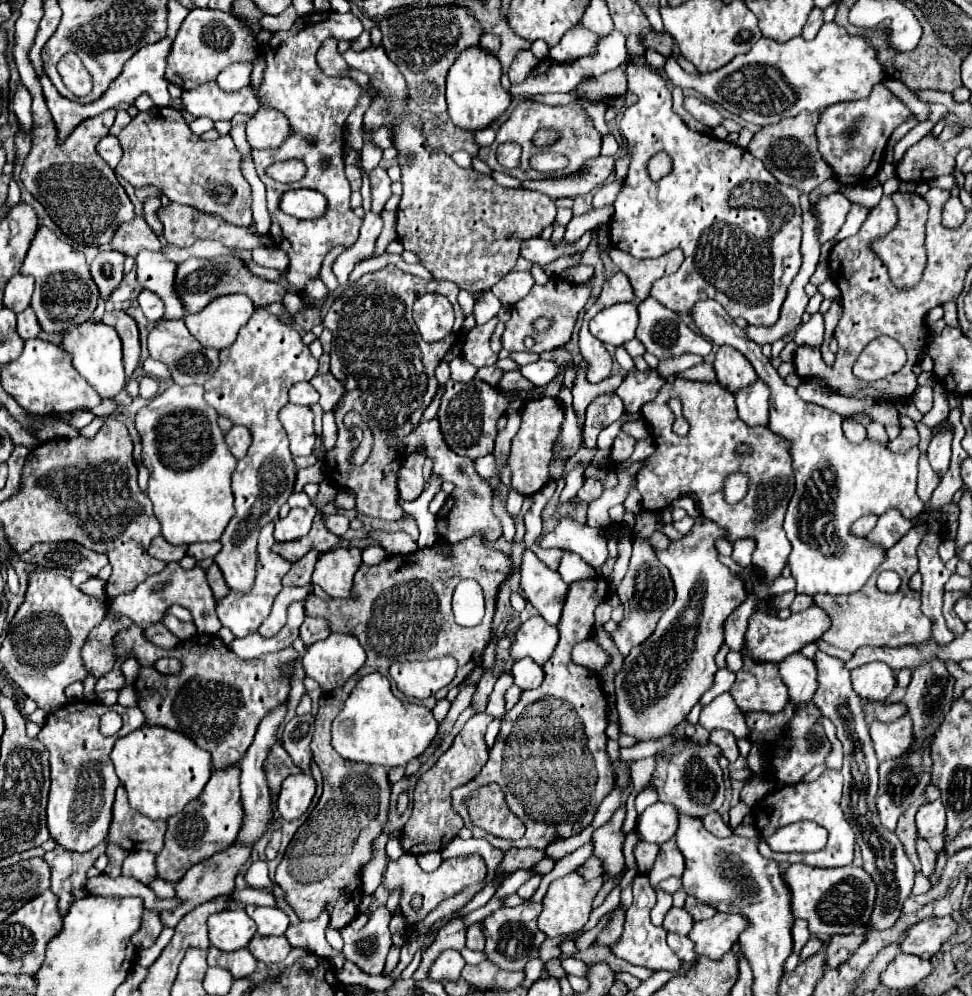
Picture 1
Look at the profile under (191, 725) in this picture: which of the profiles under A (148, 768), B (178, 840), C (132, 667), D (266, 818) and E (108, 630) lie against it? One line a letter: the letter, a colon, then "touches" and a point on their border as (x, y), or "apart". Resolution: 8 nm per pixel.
A: touches (185, 736)
B: touches (225, 768)
C: touches (139, 672)
D: touches (257, 729)
E: touches (114, 636)

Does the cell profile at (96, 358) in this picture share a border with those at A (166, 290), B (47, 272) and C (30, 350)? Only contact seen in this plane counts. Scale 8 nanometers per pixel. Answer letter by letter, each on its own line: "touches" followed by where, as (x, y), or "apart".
A: apart
B: touches (75, 325)
C: touches (79, 373)

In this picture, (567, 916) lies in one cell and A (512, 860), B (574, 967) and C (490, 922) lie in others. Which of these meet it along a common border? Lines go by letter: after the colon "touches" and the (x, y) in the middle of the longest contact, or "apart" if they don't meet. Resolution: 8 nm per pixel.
A: apart
B: apart
C: touches (538, 926)

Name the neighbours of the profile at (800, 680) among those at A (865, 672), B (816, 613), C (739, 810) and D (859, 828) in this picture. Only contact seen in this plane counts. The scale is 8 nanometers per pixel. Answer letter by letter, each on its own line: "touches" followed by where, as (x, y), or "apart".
A: apart
B: touches (788, 656)
C: apart
D: touches (817, 678)

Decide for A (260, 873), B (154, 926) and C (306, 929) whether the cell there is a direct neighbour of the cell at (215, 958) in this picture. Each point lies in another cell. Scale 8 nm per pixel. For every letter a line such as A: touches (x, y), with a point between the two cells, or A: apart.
A: apart
B: apart
C: apart

